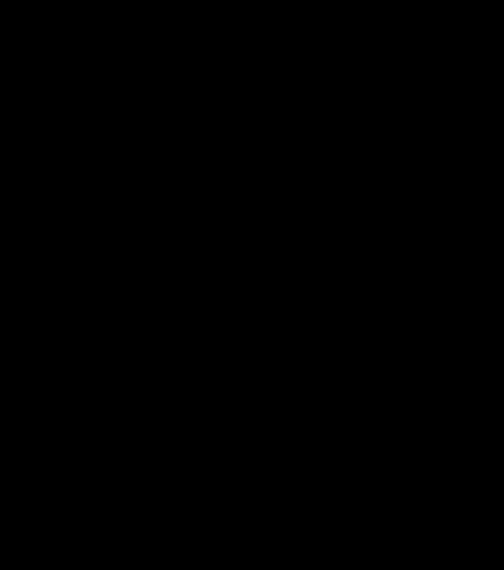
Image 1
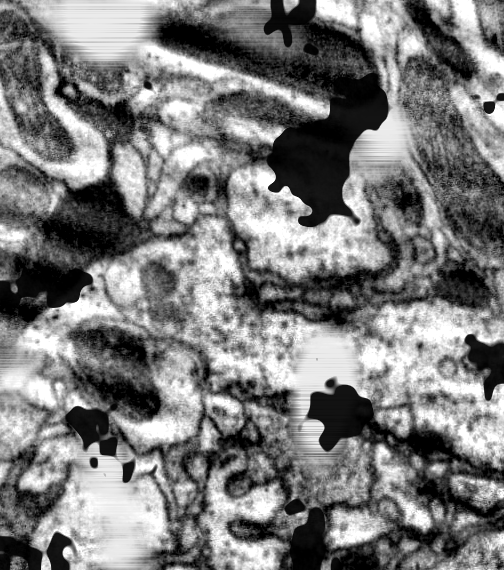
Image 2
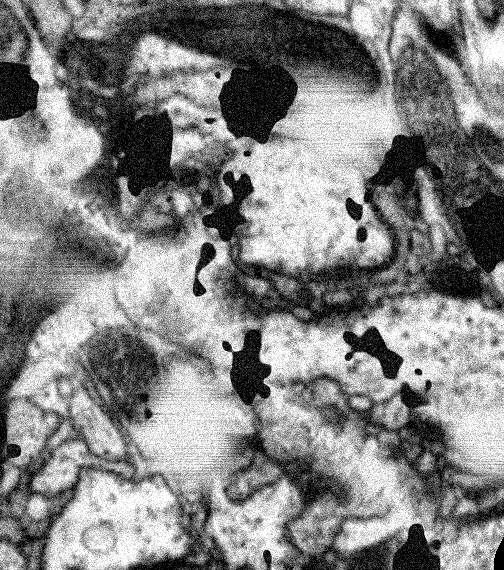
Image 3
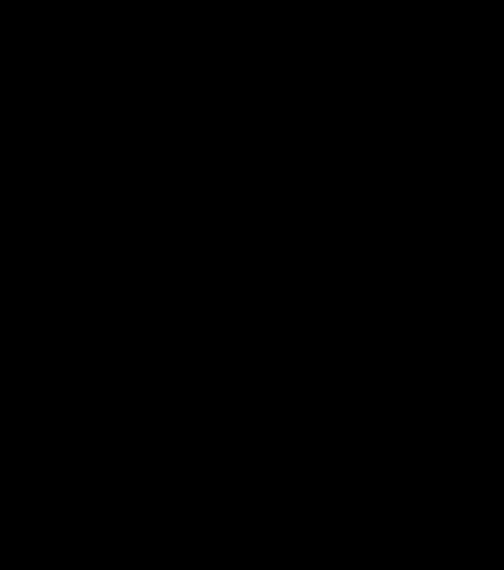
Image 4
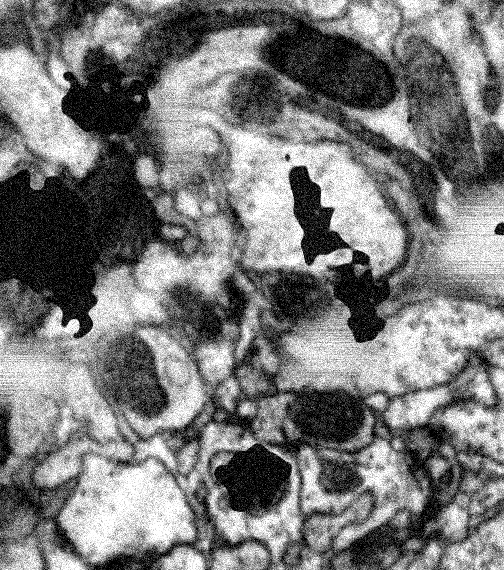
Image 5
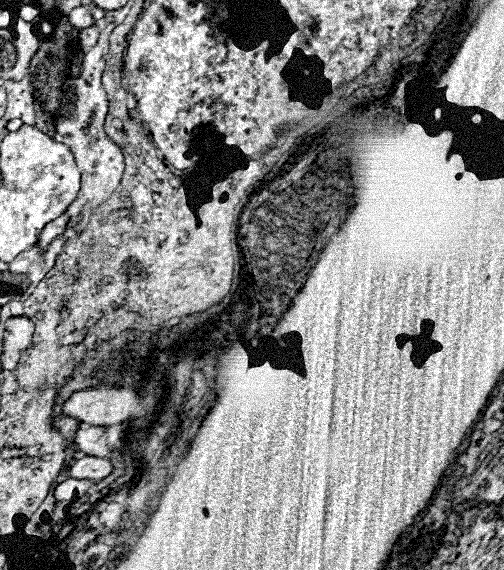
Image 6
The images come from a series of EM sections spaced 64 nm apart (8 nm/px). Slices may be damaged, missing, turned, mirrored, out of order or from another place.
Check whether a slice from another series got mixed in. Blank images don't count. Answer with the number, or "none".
6

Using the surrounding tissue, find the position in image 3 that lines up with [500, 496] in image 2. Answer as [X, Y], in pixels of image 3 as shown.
[493, 490]

